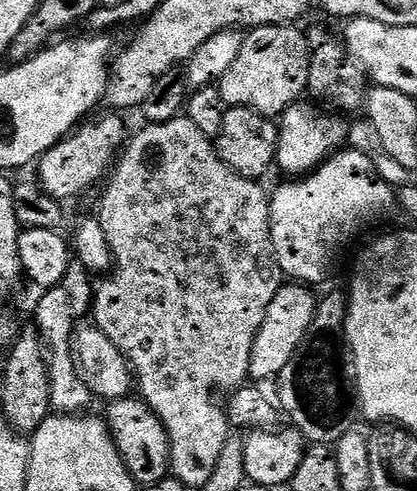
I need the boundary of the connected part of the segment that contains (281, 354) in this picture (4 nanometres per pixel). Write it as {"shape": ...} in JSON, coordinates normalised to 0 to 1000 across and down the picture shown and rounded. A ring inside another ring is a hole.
{"shape":[[[683,574],[659,599],[659,607],[650,607],[650,623],[640,623],[640,648],[631,648],[631,664],[612,688],[612,705],[602,705],[597,762],[609,776],[652,776],[671,766],[679,745],[688,745],[707,713],[717,713],[760,637],[763,605],[741,595],[748,593],[719,574]]]}

